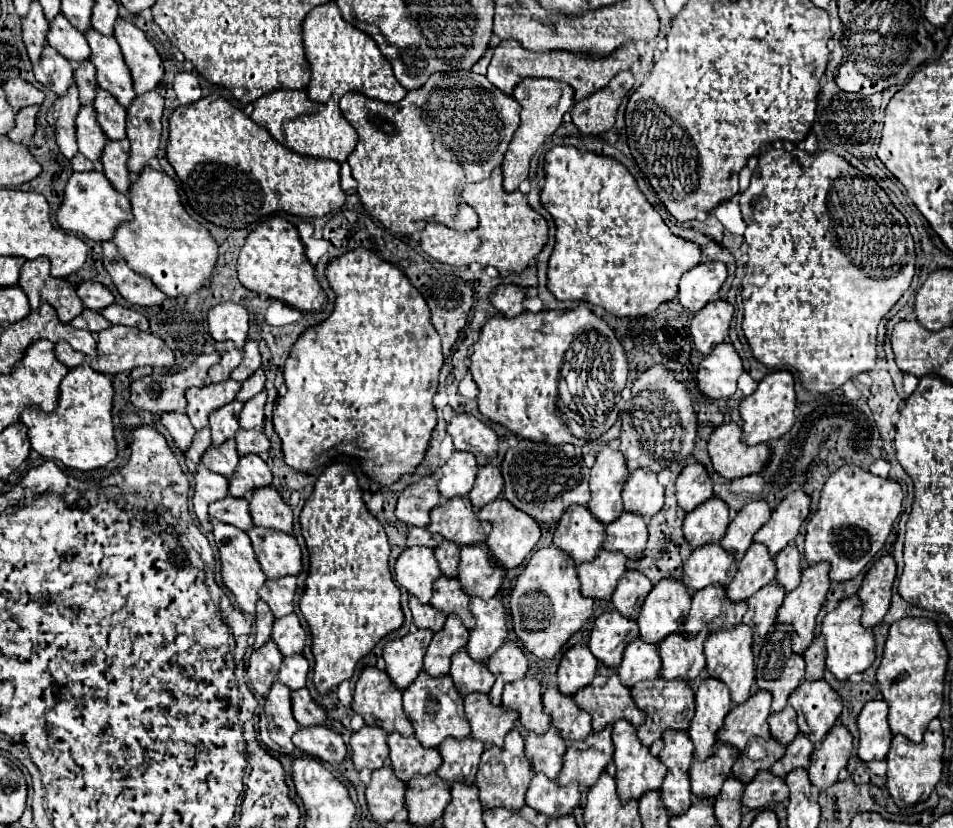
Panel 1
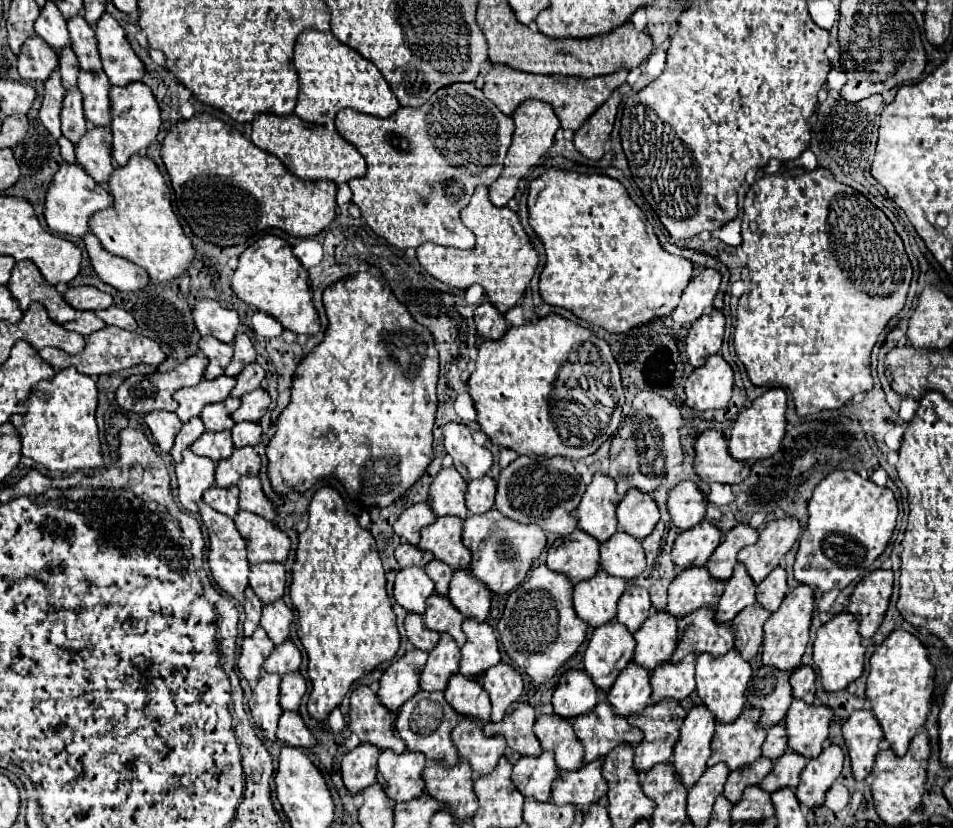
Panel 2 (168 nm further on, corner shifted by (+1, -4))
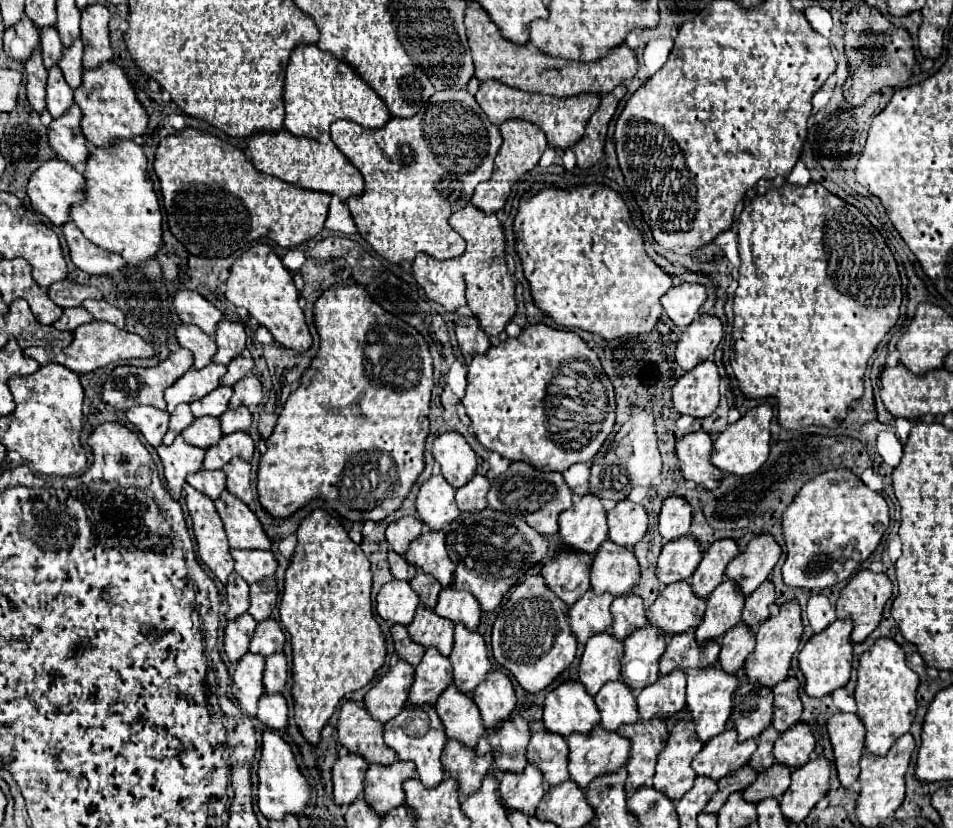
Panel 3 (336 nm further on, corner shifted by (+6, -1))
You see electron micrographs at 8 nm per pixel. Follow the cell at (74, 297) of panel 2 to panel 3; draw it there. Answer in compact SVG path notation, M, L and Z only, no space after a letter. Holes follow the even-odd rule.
M61 280L49 286L49 298L61 306L61 308L69 308L69 306L79 306L83 300L91 298L91 300L101 300L101 292L95 286L83 286L71 280Z

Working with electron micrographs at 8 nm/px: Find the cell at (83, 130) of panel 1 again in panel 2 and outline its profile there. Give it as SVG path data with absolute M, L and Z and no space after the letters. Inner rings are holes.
M78 89L68 91L62 107L62 135L76 145L82 139L82 135L86 135L86 131L88 123L82 109L82 95L78 93Z

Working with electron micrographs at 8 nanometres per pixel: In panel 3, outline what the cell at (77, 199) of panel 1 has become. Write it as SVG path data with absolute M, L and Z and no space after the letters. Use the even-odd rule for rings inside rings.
M47 160L43 162L29 178L27 184L27 196L31 198L31 204L37 212L41 212L43 216L49 218L49 222L53 226L61 226L69 220L69 206L73 206L73 202L81 202L81 198L85 198L85 178L83 174L79 174L69 162L63 160Z

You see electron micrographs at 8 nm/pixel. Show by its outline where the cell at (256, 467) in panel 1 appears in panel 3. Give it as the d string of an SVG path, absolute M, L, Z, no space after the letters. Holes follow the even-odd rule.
M239 430L239 432L233 432L233 434L225 434L217 444L209 446L205 450L203 466L207 470L221 470L235 456L251 460L251 456L253 456L253 440L251 440L251 436L247 432Z

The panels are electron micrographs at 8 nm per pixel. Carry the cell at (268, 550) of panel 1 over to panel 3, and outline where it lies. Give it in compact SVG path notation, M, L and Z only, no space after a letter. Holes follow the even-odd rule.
M223 492L215 500L215 508L223 520L225 534L231 546L235 548L257 548L257 550L267 550L271 548L271 542L267 534L261 528L261 522L257 516L243 504L237 496L231 492Z

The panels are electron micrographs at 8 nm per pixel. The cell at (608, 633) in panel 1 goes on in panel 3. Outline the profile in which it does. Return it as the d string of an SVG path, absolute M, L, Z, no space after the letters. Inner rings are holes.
M595 634L585 644L579 664L579 680L587 694L595 696L607 682L621 680L623 644L611 634Z

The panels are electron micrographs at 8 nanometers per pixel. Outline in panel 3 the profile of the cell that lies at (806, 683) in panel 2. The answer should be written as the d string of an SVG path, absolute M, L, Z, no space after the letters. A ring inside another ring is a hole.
M787 678L785 682L773 688L775 704L773 704L773 728L783 734L793 728L801 718L801 700L799 700L801 684L795 678Z

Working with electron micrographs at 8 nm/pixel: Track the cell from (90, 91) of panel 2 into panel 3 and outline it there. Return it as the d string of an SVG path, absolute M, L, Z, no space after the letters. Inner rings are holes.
M75 38L69 48L63 48L63 54L59 60L59 68L63 70L63 76L73 90L81 84L81 70L83 70L81 58L83 58L83 44L81 44L81 38Z

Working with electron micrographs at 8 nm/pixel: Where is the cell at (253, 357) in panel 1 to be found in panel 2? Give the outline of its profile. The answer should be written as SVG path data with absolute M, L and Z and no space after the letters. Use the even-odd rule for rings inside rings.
M236 335L234 339L234 361L230 367L226 367L226 375L238 377L238 371L242 371L246 365L256 361L256 351L248 335Z

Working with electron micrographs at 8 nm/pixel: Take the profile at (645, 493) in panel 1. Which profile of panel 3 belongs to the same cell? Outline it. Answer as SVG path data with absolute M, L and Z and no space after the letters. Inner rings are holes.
M621 500L607 514L607 524L611 542L625 548L633 548L647 532L647 512L641 504Z

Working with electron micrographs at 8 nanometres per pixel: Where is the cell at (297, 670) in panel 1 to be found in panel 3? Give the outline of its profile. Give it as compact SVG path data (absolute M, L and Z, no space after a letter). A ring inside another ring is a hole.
M267 618L265 622L257 624L251 636L249 650L253 650L253 654L269 656L275 652L283 652L283 644L285 644L285 634L281 632L279 624L273 618Z

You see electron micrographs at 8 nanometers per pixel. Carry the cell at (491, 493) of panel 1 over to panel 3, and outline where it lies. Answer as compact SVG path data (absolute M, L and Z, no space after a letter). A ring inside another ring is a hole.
M475 474L465 486L457 490L457 506L461 512L481 512L487 506L487 496L489 492L489 480L485 476Z

